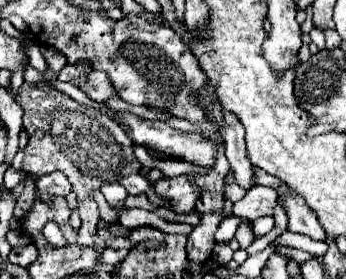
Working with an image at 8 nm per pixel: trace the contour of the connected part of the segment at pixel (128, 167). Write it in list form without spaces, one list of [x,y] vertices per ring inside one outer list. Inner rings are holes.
[[[42,82],[22,84],[16,102],[24,108],[24,130],[28,132],[22,168],[38,176],[54,170],[60,170],[68,176],[74,194],[78,196],[78,210],[82,218],[78,242],[84,246],[94,246],[98,252],[102,252],[106,244],[96,236],[96,230],[106,224],[96,210],[92,192],[100,190],[104,182],[118,182],[120,178],[142,170],[142,164],[134,156],[130,138],[126,138],[122,128],[112,118],[106,118],[94,108],[78,104],[70,96],[50,86],[42,86]]]

